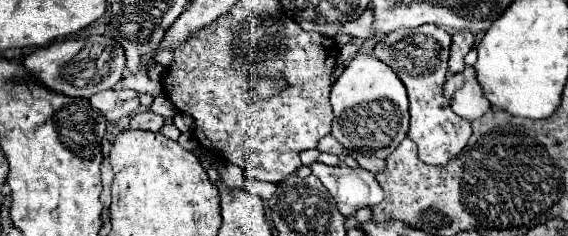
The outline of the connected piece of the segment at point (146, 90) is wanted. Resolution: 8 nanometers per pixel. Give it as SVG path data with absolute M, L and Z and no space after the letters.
M128 74L128 76L122 80L122 86L124 86L124 88L132 88L132 90L136 90L138 94L150 94L152 98L156 98L156 96L162 94L160 82L152 82L152 80L148 78L148 74Z

